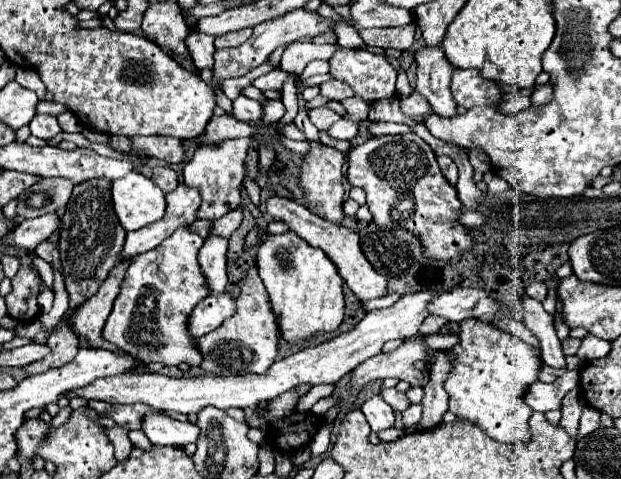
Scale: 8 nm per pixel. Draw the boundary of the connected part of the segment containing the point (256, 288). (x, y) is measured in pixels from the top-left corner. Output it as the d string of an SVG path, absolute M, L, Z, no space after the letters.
M252 264L236 286L240 288L240 294L236 298L234 316L198 340L198 350L202 354L200 368L214 376L238 376L244 372L262 374L276 362L278 354L278 324L268 300L268 292L258 276L258 266Z

